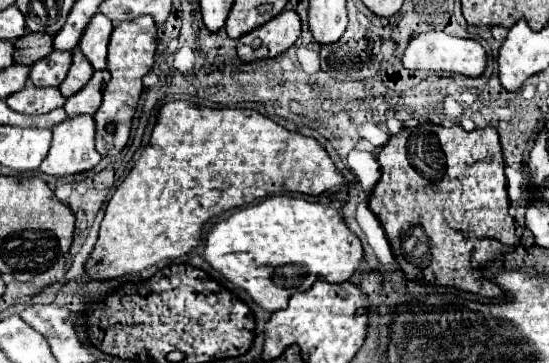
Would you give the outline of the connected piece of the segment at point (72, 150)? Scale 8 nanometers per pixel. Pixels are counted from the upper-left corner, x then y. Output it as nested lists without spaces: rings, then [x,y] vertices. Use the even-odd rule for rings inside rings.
[[[73,116],[53,128],[53,142],[49,154],[39,170],[51,176],[69,176],[91,170],[101,160],[95,150],[95,124],[93,116]]]

